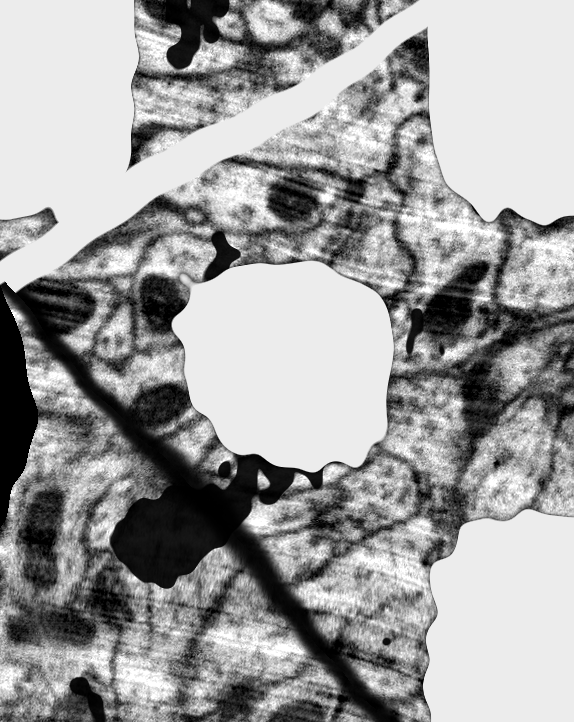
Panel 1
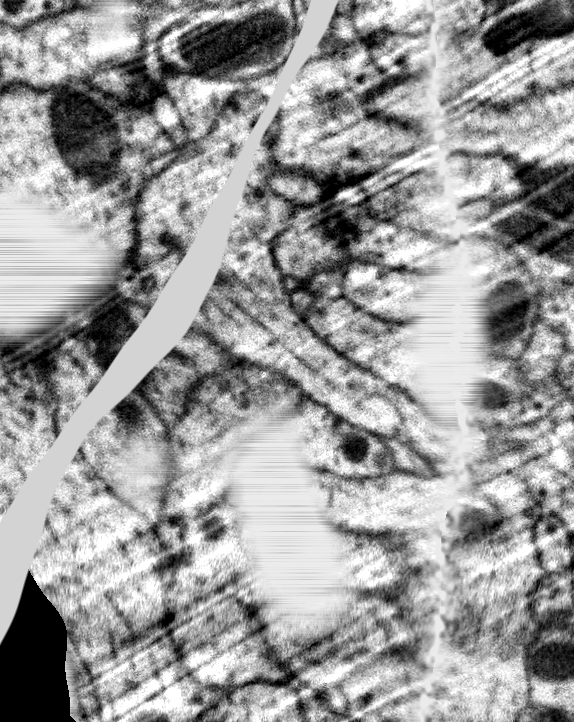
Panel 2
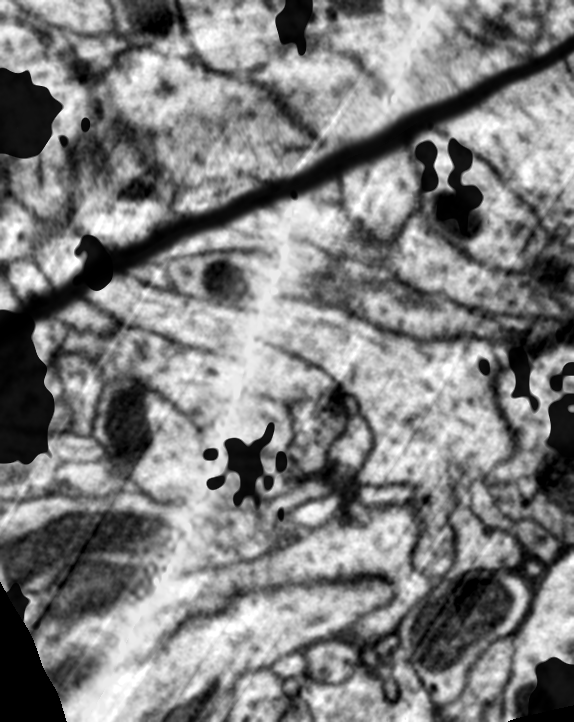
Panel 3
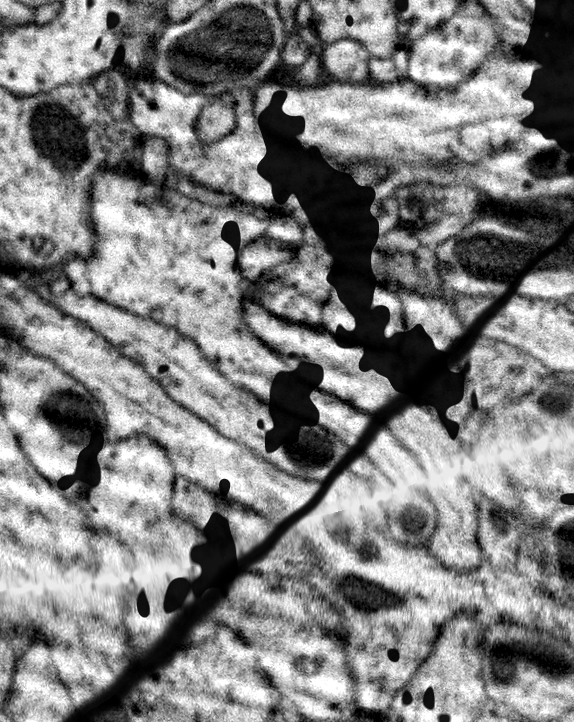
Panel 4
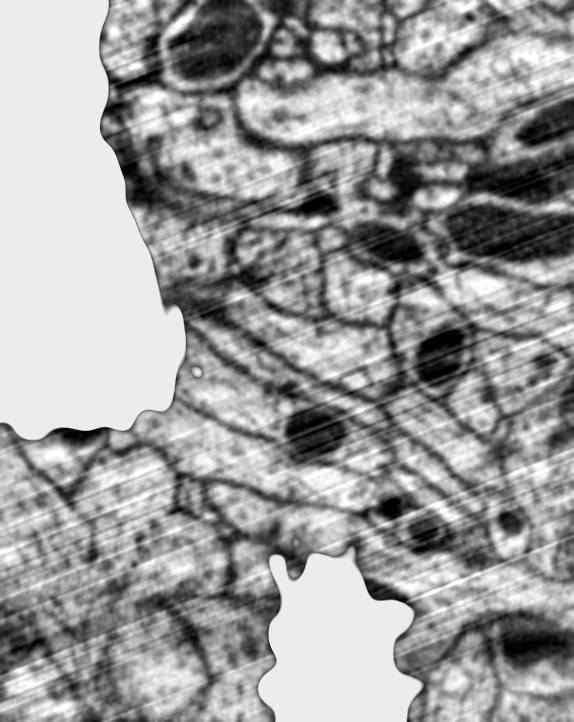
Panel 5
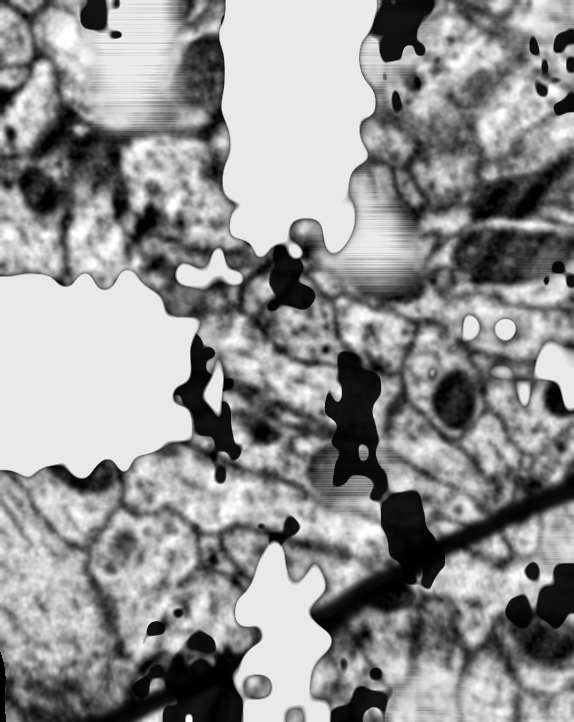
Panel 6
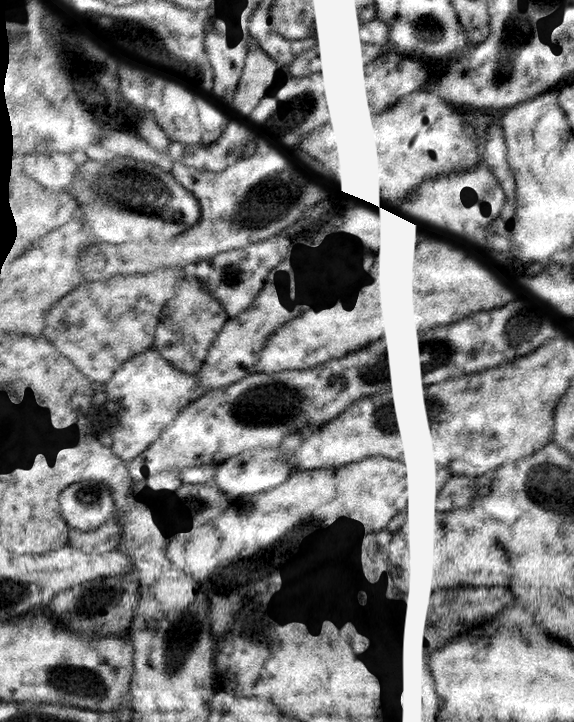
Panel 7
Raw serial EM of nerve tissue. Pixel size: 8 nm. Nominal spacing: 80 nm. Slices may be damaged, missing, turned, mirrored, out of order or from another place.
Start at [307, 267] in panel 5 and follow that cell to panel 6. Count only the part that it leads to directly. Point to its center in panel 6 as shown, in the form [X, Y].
[303, 326]

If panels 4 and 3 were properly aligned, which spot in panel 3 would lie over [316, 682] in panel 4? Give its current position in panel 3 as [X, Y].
[151, 80]

